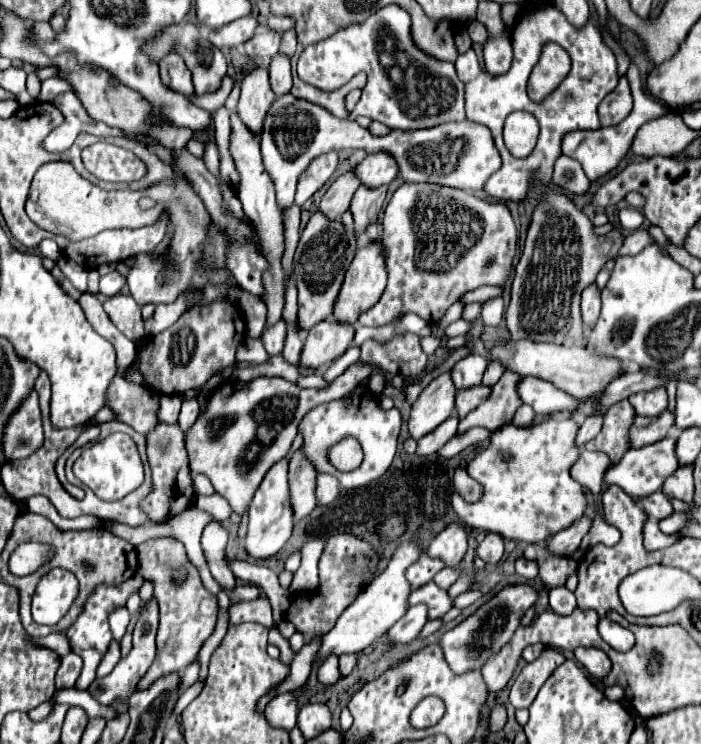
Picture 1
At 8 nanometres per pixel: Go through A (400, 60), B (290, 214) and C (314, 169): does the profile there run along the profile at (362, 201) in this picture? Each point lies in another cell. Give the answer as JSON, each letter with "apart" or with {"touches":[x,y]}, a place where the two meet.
{"A":"apart","B":"apart","C":"apart"}

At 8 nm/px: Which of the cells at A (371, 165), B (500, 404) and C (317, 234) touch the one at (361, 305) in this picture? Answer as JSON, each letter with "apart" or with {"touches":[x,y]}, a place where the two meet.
{"A":"apart","B":"apart","C":{"touches":[342,281]}}

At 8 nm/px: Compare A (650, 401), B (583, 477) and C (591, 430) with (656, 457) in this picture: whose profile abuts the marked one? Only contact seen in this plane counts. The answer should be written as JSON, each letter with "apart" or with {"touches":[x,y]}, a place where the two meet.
{"A":"apart","B":{"touches":[604,472]},"C":"apart"}

